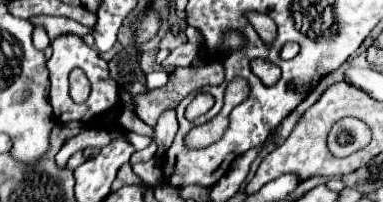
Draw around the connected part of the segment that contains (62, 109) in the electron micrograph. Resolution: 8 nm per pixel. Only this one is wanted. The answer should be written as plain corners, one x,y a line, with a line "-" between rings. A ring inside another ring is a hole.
64,35
64,37
58,37
56,43
52,43
52,57
48,59
48,71
50,71
50,105
54,107
54,117
58,123
68,123
68,121
80,121
82,125
86,127
98,127
98,129
104,129
104,131
110,131
110,123
118,123
118,117
120,117
120,99
118,99
118,83
110,77
110,71
108,71
108,63
98,55
96,49
88,47
80,37
76,35
-
80,67
86,77
90,79
90,85
92,85
92,93
88,97
86,103
82,105
76,105
70,101
68,97
68,75
70,75
70,69
76,69

